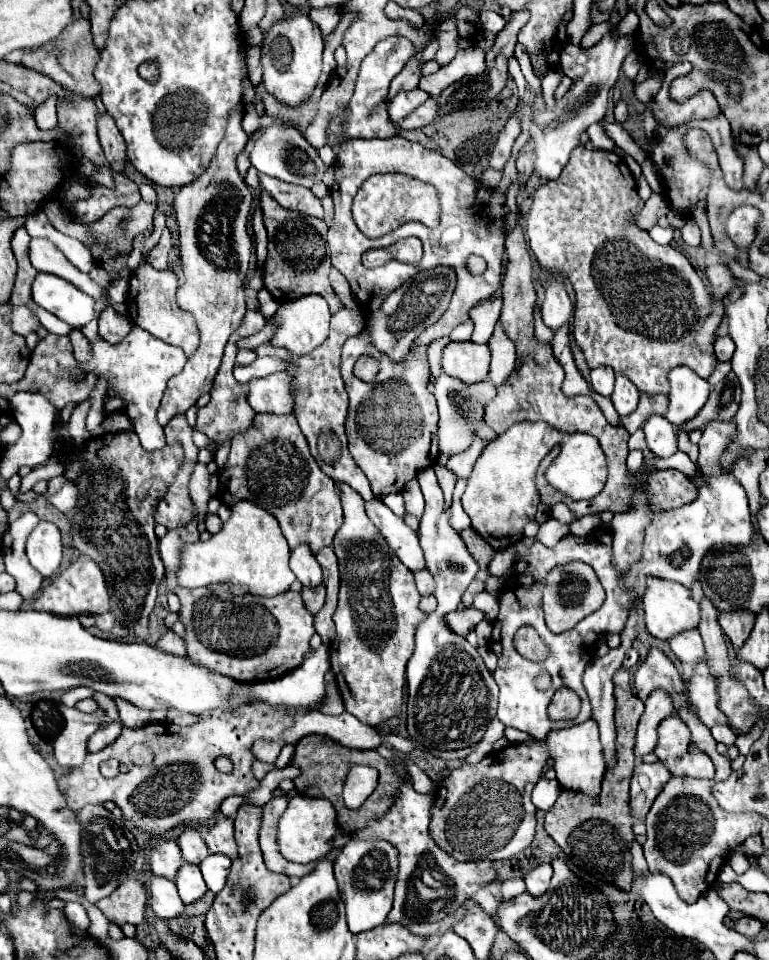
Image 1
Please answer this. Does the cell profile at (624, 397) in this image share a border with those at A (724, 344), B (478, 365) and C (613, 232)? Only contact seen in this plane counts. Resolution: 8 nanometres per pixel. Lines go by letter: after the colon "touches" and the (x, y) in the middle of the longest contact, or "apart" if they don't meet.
A: apart
B: apart
C: touches (630, 381)

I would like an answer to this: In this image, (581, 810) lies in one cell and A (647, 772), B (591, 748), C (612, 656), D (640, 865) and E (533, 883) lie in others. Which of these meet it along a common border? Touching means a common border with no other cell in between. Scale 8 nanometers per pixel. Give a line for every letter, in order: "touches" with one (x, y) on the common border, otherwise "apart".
A: touches (629, 792)
B: touches (587, 793)
C: touches (613, 717)
D: touches (631, 858)
E: apart

